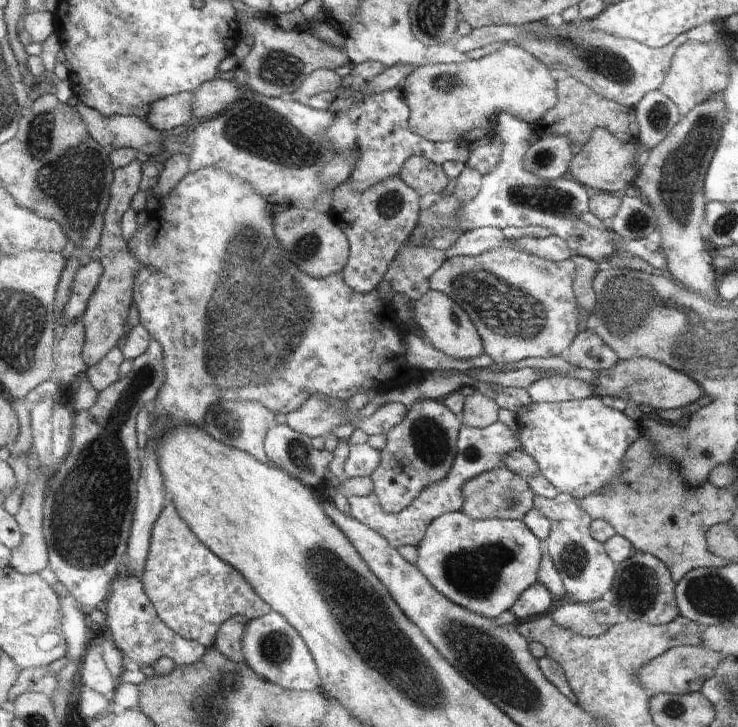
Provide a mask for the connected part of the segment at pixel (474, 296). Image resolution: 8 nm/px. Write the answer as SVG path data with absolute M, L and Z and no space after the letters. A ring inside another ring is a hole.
M513 239L502 246L475 257L457 256L445 259L444 264L430 277L429 288L449 295L465 310L484 338L485 353L493 362L508 366L518 360L536 356L563 356L574 340L580 322L580 310L574 294L575 264L572 260L552 262L526 254Z

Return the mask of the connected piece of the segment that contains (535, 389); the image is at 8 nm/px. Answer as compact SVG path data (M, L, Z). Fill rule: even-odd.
M575 378L538 379L527 388L530 398L534 402L564 402L570 400L584 399L592 396L592 385Z

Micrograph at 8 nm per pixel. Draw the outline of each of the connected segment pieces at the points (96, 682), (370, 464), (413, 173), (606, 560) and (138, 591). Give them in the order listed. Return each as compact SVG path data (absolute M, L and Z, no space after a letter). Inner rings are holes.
M89 645L87 652L83 655L82 661L82 683L100 694L110 694L118 685L112 678L102 658L100 646Z
M348 442L349 455L344 463L344 476L346 479L354 477L371 477L378 464L380 464L380 451L370 444L354 444Z
M422 157L409 158L399 177L422 196L430 192L442 193L449 183L441 165Z
M558 493L556 498L547 499L537 495L534 498L533 508L536 508L540 514L544 514L550 521L550 532L546 538L546 548L548 554L560 575L562 584L566 590L566 594L574 598L577 603L589 603L602 599L602 595L613 588L614 581L617 576L617 564L610 558L608 551L605 549L605 544L598 542L592 534L592 516L584 507L579 505L571 496L564 493Z
M120 572L118 580L112 585L109 601L104 603L103 610L108 615L106 627L110 632L110 639L115 642L115 645L123 652L126 659L136 662L140 668L154 666L154 660L160 658L160 656L170 656L176 666L197 665L209 653L209 650L208 652L204 650L206 647L202 646L202 644L182 637L176 631L170 630L166 623L162 622L161 617L157 614L157 608L145 592L145 586L139 574L128 576L128 574Z

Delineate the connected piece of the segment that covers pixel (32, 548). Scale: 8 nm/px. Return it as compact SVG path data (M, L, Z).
M34 482L30 491L24 492L18 512L14 518L21 528L21 543L12 551L13 558L9 566L23 575L40 572L48 568L48 552L42 536L42 502L44 502L44 486Z

